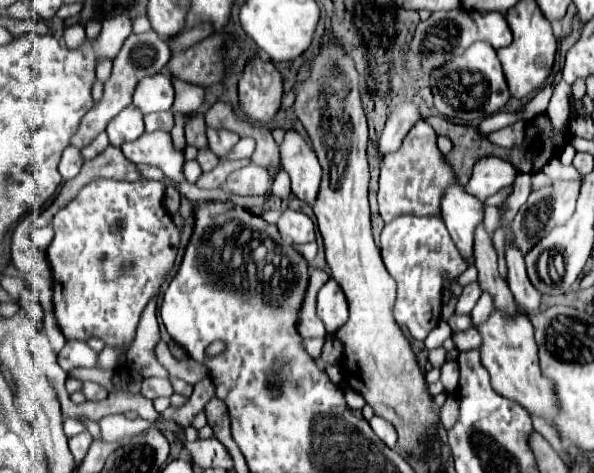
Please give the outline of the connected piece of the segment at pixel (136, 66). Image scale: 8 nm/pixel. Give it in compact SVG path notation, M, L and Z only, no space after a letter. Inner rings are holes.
M147 31L147 33L141 33L141 35L129 35L125 39L119 55L113 61L113 71L111 71L111 77L105 83L101 101L81 119L81 125L79 125L77 133L71 137L71 143L69 145L71 147L77 147L77 149L87 147L95 139L95 135L99 135L99 133L105 131L107 123L113 117L117 117L127 105L131 105L131 93L133 93L137 81L141 77L151 75L151 73L159 73L169 61L171 61L171 49L169 49L169 45L165 43L165 39L159 33Z

